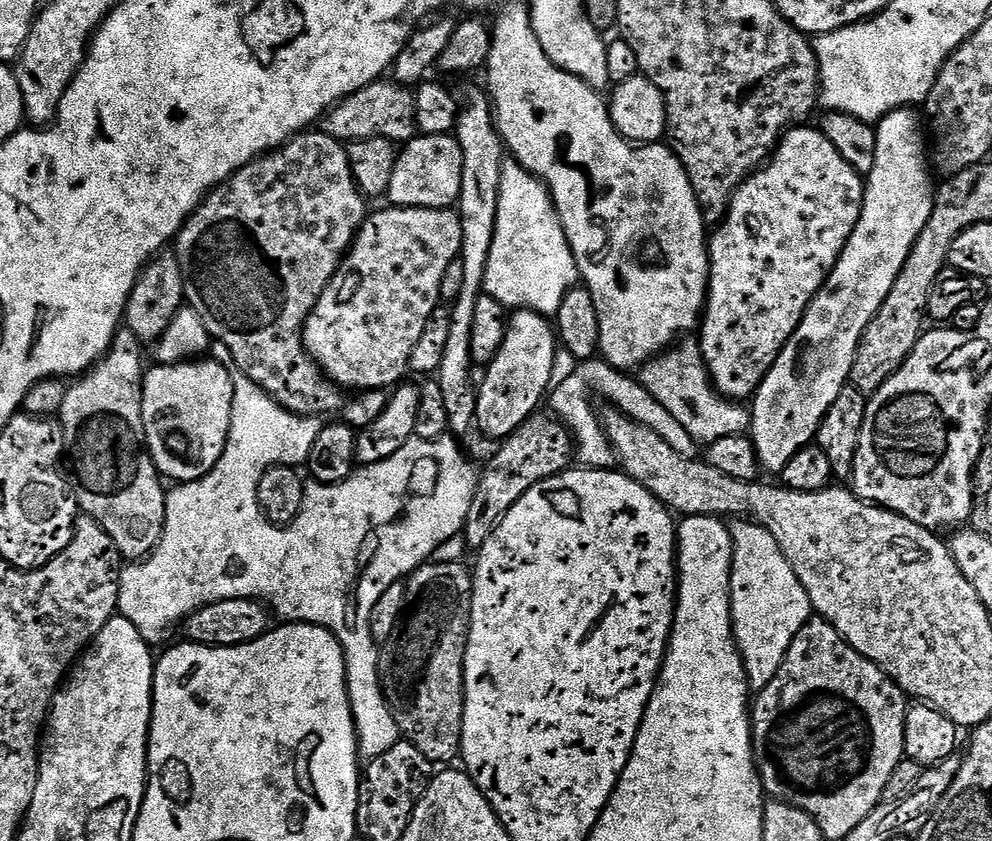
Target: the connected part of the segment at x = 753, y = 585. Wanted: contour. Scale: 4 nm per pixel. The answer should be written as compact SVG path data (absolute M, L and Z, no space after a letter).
M748 518L737 519L735 523L731 525L732 633L748 675L749 689L758 694L774 682L774 674L778 674L790 642L794 642L798 630L813 619L814 613L802 582L798 582L798 574L794 574L772 535Z

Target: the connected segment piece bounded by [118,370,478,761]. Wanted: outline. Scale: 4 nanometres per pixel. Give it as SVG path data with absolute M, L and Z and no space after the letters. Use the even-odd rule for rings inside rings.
M239 370L232 372L234 382L234 402L232 403L232 421L228 431L228 441L224 447L222 458L202 477L200 480L192 480L188 484L179 486L167 493L166 496L166 518L164 519L164 537L160 539L160 545L153 550L150 556L143 560L129 563L120 574L120 602L118 605L119 615L125 616L130 622L134 622L136 629L142 634L142 638L149 646L157 646L164 640L164 635L172 627L179 625L186 619L191 612L197 610L204 604L213 604L226 598L246 598L247 600L258 600L263 602L273 613L276 612L284 622L299 622L302 624L317 624L334 634L344 651L344 661L346 662L346 678L348 679L348 697L352 707L352 717L356 723L356 747L365 761L378 758L378 754L386 754L390 746L394 746L400 741L400 727L394 718L392 708L388 705L388 699L384 697L384 687L380 685L380 650L381 645L370 634L370 610L374 610L374 602L382 598L383 592L391 584L397 583L401 578L412 575L412 571L419 568L421 564L429 563L435 557L438 546L442 542L457 539L464 531L466 514L470 514L470 502L474 498L476 481L478 479L478 468L468 461L466 453L460 449L461 441L445 434L438 440L418 440L411 439L398 450L398 454L390 454L377 464L357 467L350 478L346 478L341 484L318 484L309 483L304 490L304 501L302 510L294 517L292 523L283 526L272 524L268 521L264 511L260 509L258 502L258 482L267 468L272 468L275 464L286 464L289 466L300 466L305 463L310 454L310 446L314 446L314 438L318 438L322 427L322 420L319 416L298 416L291 412L289 408L279 404L270 394L266 394L257 384L250 379L245 372Z

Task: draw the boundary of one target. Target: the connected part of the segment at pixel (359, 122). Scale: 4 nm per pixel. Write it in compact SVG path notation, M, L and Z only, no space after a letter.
M388 78L375 80L362 90L350 94L345 100L328 109L322 120L323 131L341 142L386 138L397 146L416 139L418 129L416 94L411 87L398 84Z

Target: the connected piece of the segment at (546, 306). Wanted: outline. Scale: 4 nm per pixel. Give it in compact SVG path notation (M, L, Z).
M515 162L505 163L500 183L498 218L494 230L494 246L490 246L490 262L486 262L486 278L483 291L498 298L509 310L527 310L540 316L554 318L562 306L562 298L577 287L580 271L576 269L576 259L570 242L562 230L562 222L552 204L552 195L543 180L528 172Z

